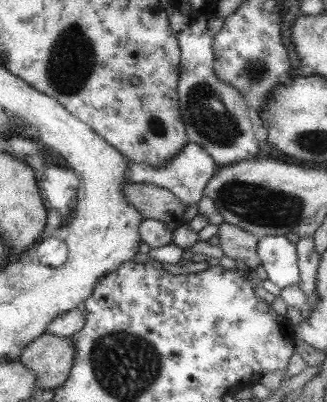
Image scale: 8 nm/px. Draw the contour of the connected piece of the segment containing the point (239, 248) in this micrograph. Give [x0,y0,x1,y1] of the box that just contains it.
[216,222,260,270]

